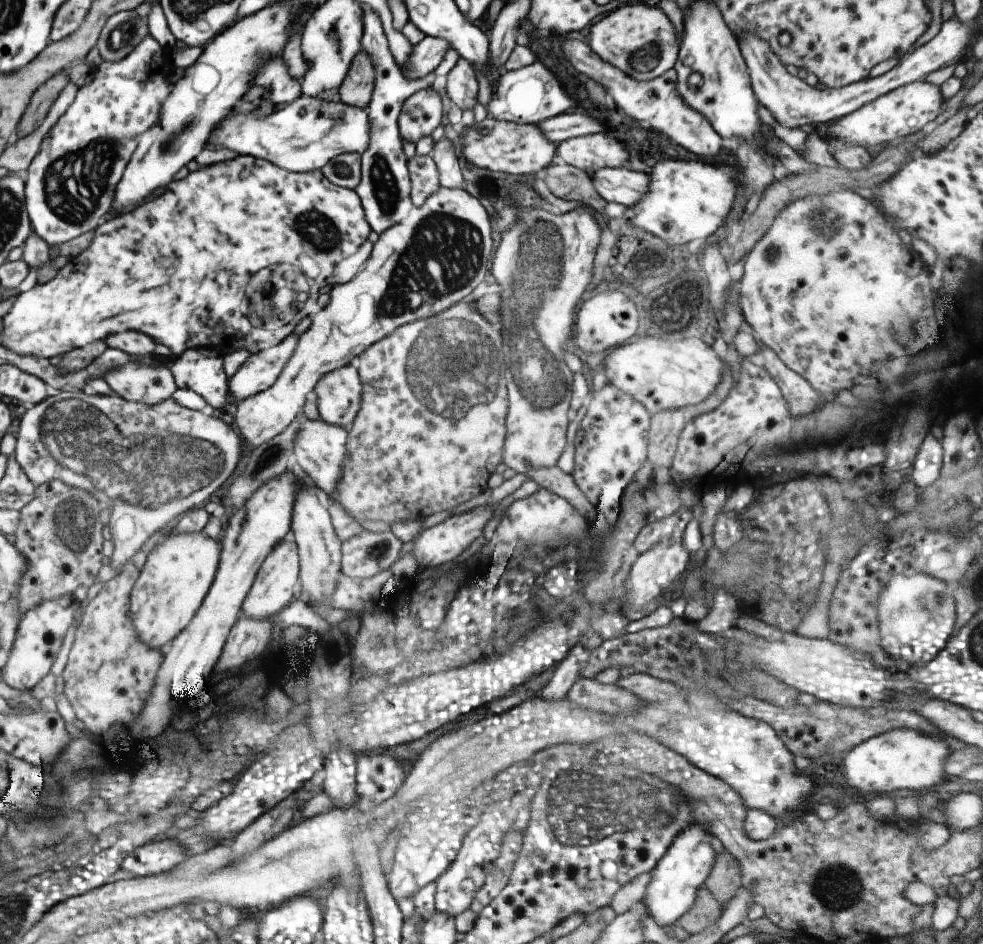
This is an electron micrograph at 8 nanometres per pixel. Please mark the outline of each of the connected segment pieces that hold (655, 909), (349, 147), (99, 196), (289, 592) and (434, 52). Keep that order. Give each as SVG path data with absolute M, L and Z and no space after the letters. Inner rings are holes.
M691 823L672 839L665 853L658 858L657 864L649 872L650 881L642 900L657 926L665 928L675 924L691 908L697 889L710 873L715 857L716 854L709 845L709 835L696 823Z
M301 94L281 110L263 118L231 112L209 135L208 142L217 148L228 148L238 155L263 159L289 172L320 170L334 156L343 153L360 155L368 146L370 122L365 109L339 101L332 103Z
M147 34L125 58L112 63L103 61L99 66L90 68L94 73L91 83L74 89L75 96L73 102L54 122L54 125L47 132L47 136L40 141L38 151L26 168L27 176L25 176L24 181L24 199L32 232L40 236L48 245L60 245L87 231L93 231L97 224L99 224L99 218L112 208L116 184L121 178L122 170L130 159L140 134L155 122L161 103L166 99L168 92L171 92L172 85L167 81L167 74L165 75L167 68L174 68L170 54L171 52L169 52L168 48L162 47L151 35Z
M279 541L260 564L257 576L254 576L253 584L245 595L245 600L241 603L240 610L242 616L255 620L275 616L284 606L287 606L295 596L295 580L297 578L297 549L294 542Z
M425 35L422 40L412 46L407 64L401 74L407 79L425 76L428 72L436 71L436 66L449 50L449 43L444 38Z

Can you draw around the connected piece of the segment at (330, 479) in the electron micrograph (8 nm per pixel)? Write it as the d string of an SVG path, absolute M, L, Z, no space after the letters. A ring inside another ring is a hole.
M303 420L293 440L293 454L301 470L311 478L314 486L321 488L327 495L335 490L342 477L343 459L346 456L347 431L344 428L327 424L320 420Z

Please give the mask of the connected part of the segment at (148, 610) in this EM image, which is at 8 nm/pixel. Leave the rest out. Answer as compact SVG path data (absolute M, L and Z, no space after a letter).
M168 532L165 540L147 555L137 580L130 590L129 616L138 639L149 648L164 650L164 644L173 640L189 624L211 586L220 553L220 543L204 533Z

